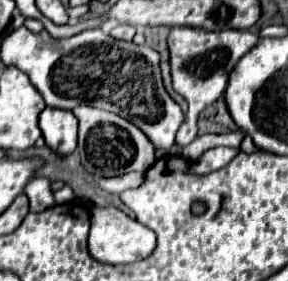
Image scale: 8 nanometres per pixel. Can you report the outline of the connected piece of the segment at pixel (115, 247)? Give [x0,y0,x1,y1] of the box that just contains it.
[88,206,156,264]

